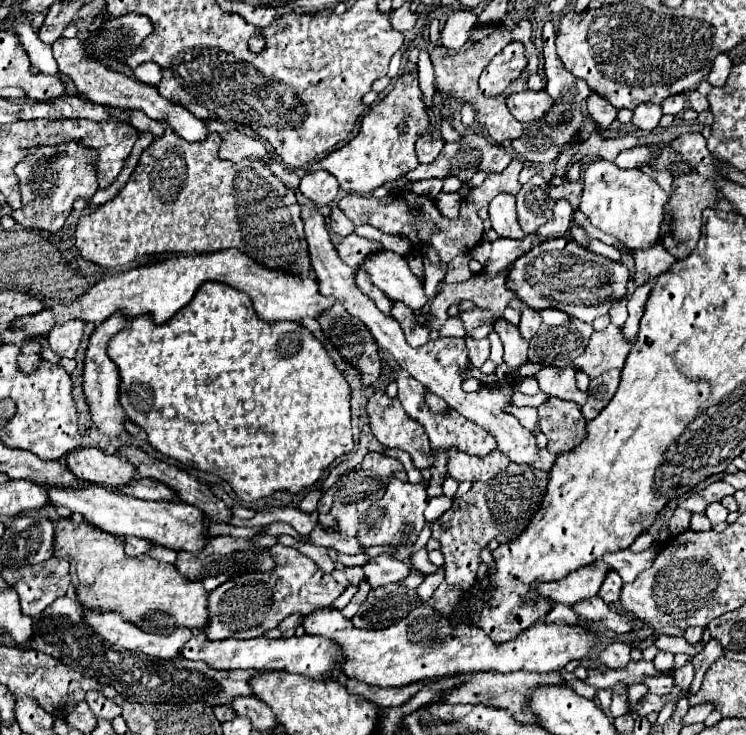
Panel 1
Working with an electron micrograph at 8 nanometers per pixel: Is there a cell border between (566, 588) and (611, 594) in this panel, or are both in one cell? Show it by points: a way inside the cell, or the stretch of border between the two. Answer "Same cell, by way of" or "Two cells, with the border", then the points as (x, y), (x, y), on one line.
Two cells, with the border (598, 596), (601, 585), (603, 585), (603, 583), (605, 582), (606, 574), (609, 573), (610, 570), (612, 570)

